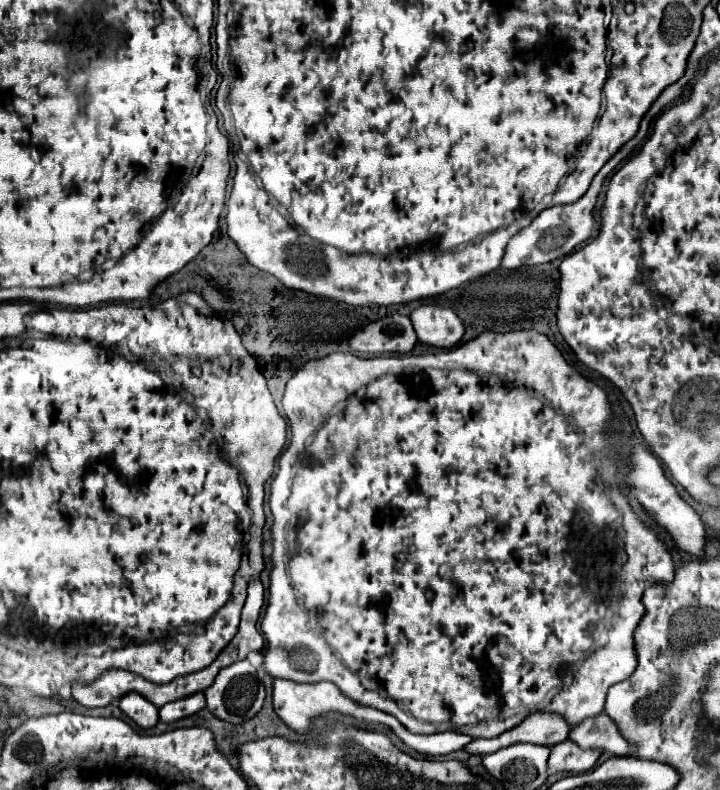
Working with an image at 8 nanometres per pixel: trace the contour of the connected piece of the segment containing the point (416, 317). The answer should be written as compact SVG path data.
M423 304L409 314L417 338L423 344L451 348L463 336L463 324L451 308L439 308L433 304Z

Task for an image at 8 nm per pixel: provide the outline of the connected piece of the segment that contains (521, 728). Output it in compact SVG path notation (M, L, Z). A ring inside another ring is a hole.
M537 712L537 714L527 716L519 726L515 726L495 738L471 740L463 750L469 754L487 756L487 754L493 754L511 744L519 744L519 742L529 742L529 744L539 744L539 746L555 746L555 744L567 740L567 732L569 732L569 724L565 720L561 720L561 716Z

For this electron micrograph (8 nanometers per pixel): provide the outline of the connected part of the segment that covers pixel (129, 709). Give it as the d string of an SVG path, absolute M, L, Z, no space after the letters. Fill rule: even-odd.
M133 692L125 694L119 700L119 708L141 728L153 728L159 720L159 712L155 704L145 700L141 694L133 694Z

